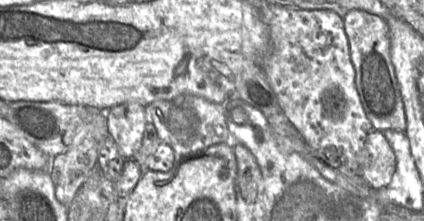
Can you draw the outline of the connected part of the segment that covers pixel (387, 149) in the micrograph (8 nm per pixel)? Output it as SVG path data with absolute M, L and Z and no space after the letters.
M373 128L359 156L359 174L372 188L387 186L396 170L396 156L383 134Z

